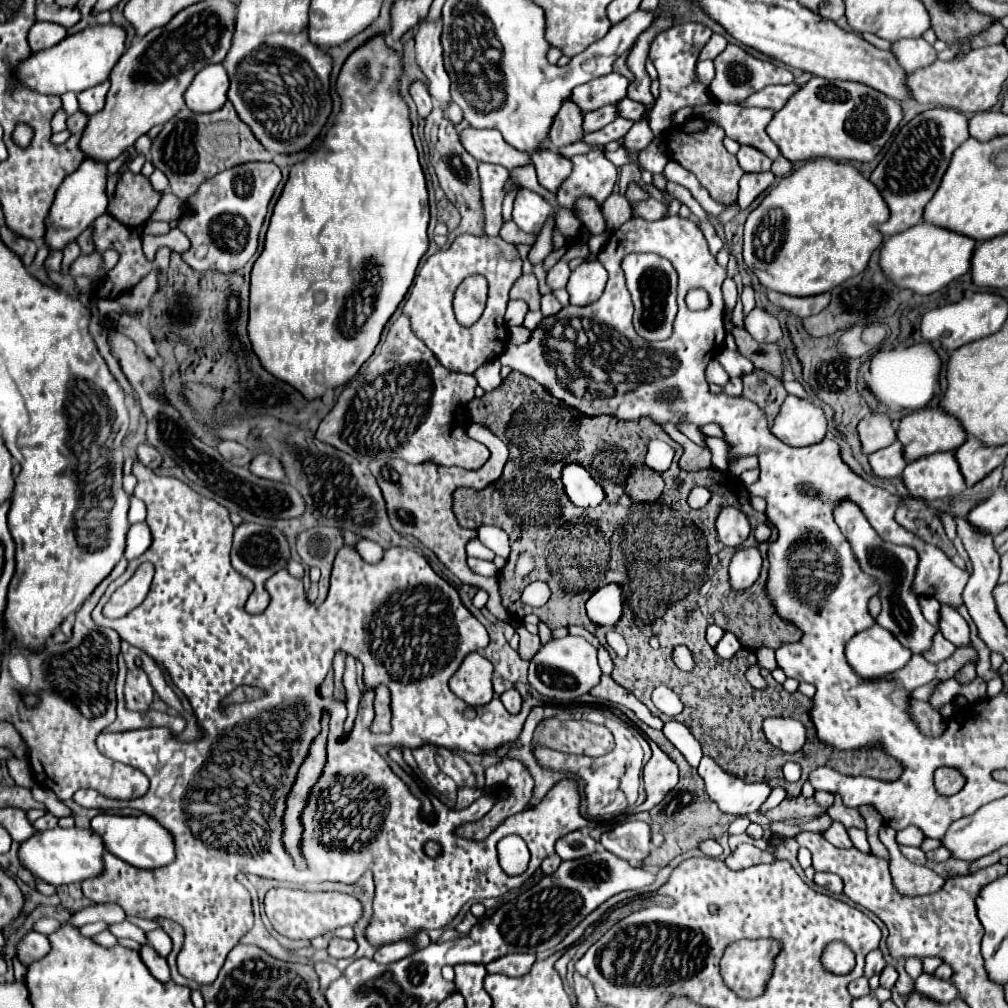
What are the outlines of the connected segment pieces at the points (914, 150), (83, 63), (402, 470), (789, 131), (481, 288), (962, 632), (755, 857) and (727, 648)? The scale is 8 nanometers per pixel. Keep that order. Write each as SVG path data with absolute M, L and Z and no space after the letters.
M933 108L915 116L899 130L889 152L871 174L871 182L877 186L891 210L889 220L879 224L879 232L885 238L921 222L923 208L939 188L939 182L951 162L955 148L969 138L967 124L969 122L965 114L953 108Z
M113 24L105 26L87 26L85 30L67 36L59 44L33 52L29 58L17 64L15 78L19 84L35 90L39 94L61 96L65 92L83 92L87 88L97 86L99 82L109 78L111 68L125 52L125 30Z
M468 423L466 433L469 437L483 443L490 450L489 460L477 470L463 470L463 468L457 468L457 466L439 466L435 462L409 464L409 462L403 462L399 458L373 460L369 464L369 470L377 478L377 484L383 492L383 498L385 498L385 504L387 504L387 516L389 516L389 522L391 522L393 530L397 530L399 534L415 536L423 546L433 550L437 554L437 558L461 582L487 590L489 592L489 602L485 604L485 608L497 620L507 622L509 614L501 606L501 594L499 594L497 578L479 578L467 566L465 546L467 546L469 540L477 538L477 530L467 530L467 528L459 526L459 522L455 518L455 512L453 512L453 492L457 488L461 488L461 486L485 488L485 486L493 484L495 480L499 480L499 476L503 472L503 466L507 462L507 446L491 430L481 424Z
M813 76L775 114L767 134L791 162L811 158L871 162L903 120L901 104L859 82L825 80Z
M483 276L467 278L455 292L453 300L457 320L463 326L469 326L475 320L479 320L485 306L485 298L487 298L487 280Z
M941 604L939 630L945 638L955 642L955 646L967 646L969 644L969 624L959 614L959 610L951 604Z
M739 844L727 858L725 858L725 864L729 868L749 868L749 866L755 866L755 864L761 864L761 862L773 862L773 854L767 852L767 850L759 850L751 844Z
M725 632L725 636L719 640L719 644L715 646L715 652L721 656L721 658L731 658L737 650L741 650L741 644L739 640L735 638L735 634L731 632Z

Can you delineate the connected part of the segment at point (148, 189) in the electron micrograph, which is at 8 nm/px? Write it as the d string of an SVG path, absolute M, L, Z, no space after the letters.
M127 170L117 182L115 200L109 204L107 210L125 226L137 228L151 218L161 196L163 194L151 186L147 176Z

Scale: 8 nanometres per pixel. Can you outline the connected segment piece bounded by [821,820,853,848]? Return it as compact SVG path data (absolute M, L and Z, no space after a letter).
M833 820L831 826L821 832L821 836L823 836L827 842L831 842L833 846L837 846L837 848L849 848L849 846L853 846L851 840L849 840L849 836L847 836L845 826L843 826L839 820Z

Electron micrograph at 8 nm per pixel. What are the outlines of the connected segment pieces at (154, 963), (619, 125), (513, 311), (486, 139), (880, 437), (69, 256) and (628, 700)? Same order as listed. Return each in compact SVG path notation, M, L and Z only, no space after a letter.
M141 944L139 956L141 956L143 964L149 968L149 972L151 972L157 980L161 980L161 982L169 982L169 980L171 980L171 978L169 978L169 966L167 966L165 958L159 956L151 946Z
M615 118L615 122L607 124L607 126L601 128L599 132L585 134L583 140L589 142L589 144L607 144L607 142L613 142L613 140L623 138L623 136L629 132L631 126L633 126L631 120L627 120L627 118Z
M509 300L507 302L507 312L505 312L507 326L521 326L525 314L527 314L527 304L523 300Z
M465 128L459 134L463 148L473 154L479 162L491 162L491 164L501 164L507 170L515 166L523 166L529 162L527 154L515 150L509 146L499 130L487 130L487 128Z
M881 412L865 416L857 426L857 434L861 440L863 454L873 454L875 450L881 450L897 440L893 422L889 420L887 414L881 414Z
M71 242L71 244L67 244L67 248L63 250L63 262L61 262L61 274L67 274L69 272L69 266L71 266L71 262L79 256L81 252L79 252L79 246L77 246L77 242Z
M609 674L601 676L601 682L591 690L591 694L595 698L599 698L599 700L621 704L621 706L633 710L639 720L643 720L647 726L651 726L655 730L661 730L663 728L663 720L657 718L657 716L653 716L651 710L645 704L641 704L629 690L625 690L621 684L617 684Z

